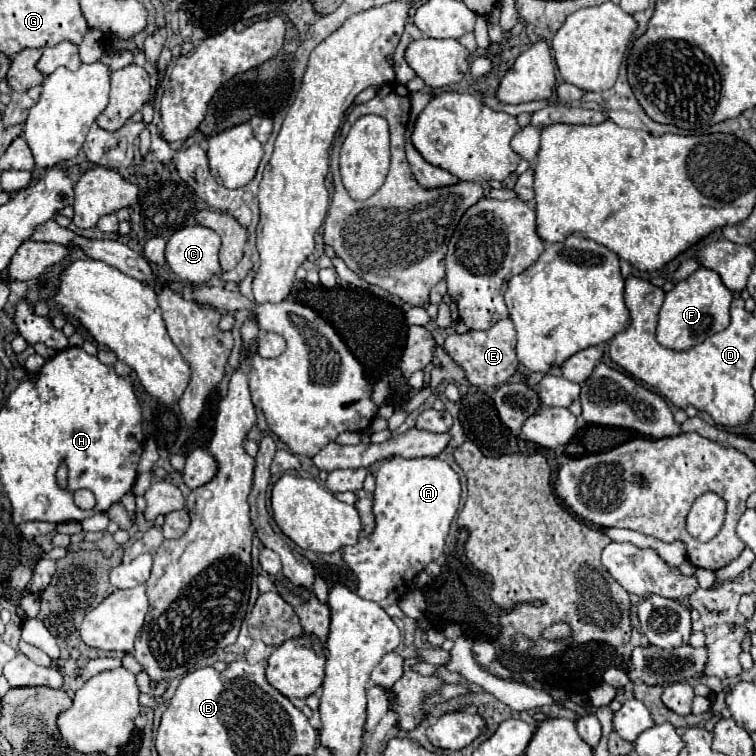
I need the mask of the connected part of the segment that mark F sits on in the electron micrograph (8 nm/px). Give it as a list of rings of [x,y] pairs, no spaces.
[[[698,267],[688,279],[674,285],[672,291],[666,293],[664,303],[660,307],[658,325],[656,325],[656,341],[672,351],[686,351],[714,333],[722,331],[730,323],[728,307],[732,303],[732,293],[724,287],[720,277],[704,267]]]

